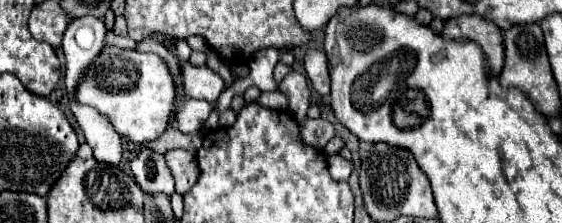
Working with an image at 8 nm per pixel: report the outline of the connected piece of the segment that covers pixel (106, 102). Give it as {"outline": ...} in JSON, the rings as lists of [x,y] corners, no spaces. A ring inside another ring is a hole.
{"outline":[[[105,47],[77,89],[77,99],[107,115],[121,137],[135,143],[155,141],[169,127],[175,109],[177,87],[169,67],[155,53]]]}

